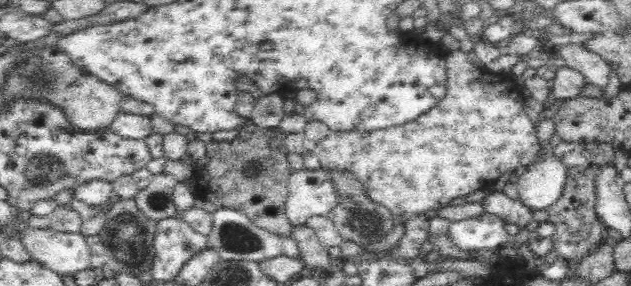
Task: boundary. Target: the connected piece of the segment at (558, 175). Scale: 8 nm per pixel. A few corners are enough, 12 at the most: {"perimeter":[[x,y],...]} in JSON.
{"perimeter":[[547,152],[522,170],[519,202],[531,210],[552,207],[567,180],[563,160]]}

